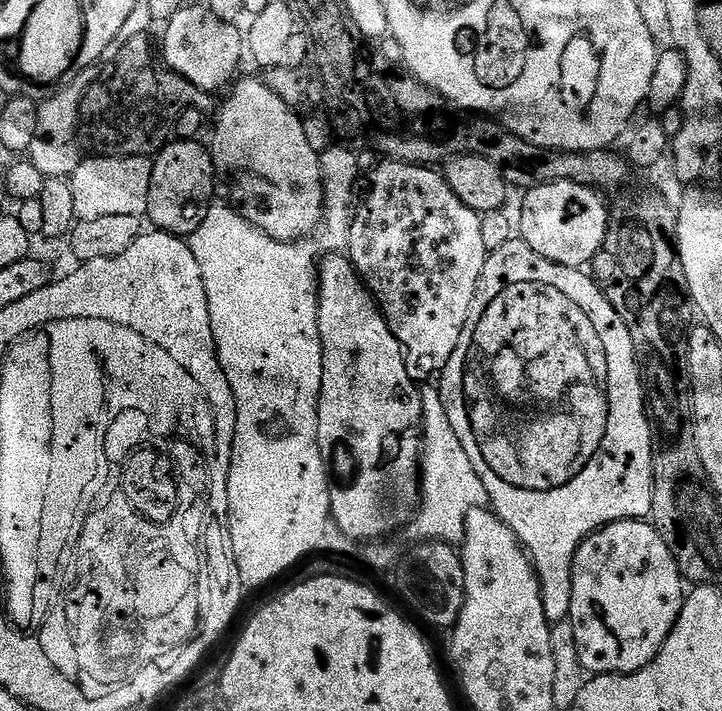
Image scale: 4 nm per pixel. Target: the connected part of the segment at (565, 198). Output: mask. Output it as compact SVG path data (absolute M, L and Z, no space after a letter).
M550 180L546 184L535 185L523 193L524 196L524 205L520 208L520 224L518 220L518 236L523 243L530 246L532 252L538 253L542 260L549 260L555 264L561 264L567 268L579 268L583 269L585 266L591 265L592 261L595 260L596 256L600 252L600 247L604 245L604 239L608 233L608 217L610 215L609 205L604 205L604 200L597 189L586 185L586 184L575 184L569 180Z

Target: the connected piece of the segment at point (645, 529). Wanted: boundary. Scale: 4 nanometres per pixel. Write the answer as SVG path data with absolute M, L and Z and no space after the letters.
M632 518L627 522L618 524L605 524L592 535L587 536L576 552L572 563L572 589L570 590L570 614L567 623L571 624L574 630L574 642L578 646L578 662L583 666L585 673L598 676L615 676L637 672L645 668L660 652L660 648L666 642L666 638L674 630L674 626L680 617L680 611L684 605L686 595L686 581L680 574L680 567L676 564L676 553L666 546L666 542L660 537L660 531L651 523L640 518Z

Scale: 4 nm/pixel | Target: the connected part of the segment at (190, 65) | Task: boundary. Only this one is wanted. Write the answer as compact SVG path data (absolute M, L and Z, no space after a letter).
M189 6L178 10L174 18L167 20L165 28L168 29L164 32L162 59L173 72L194 82L194 86L203 92L213 94L219 93L219 88L227 89L233 83L232 75L240 64L240 55L243 57L246 52L241 29L239 32L236 24L218 18L207 6Z

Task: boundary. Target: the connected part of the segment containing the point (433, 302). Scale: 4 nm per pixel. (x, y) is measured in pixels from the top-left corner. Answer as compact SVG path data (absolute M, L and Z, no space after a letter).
M377 163L370 173L372 193L352 217L346 249L348 259L375 298L394 338L398 338L413 361L420 360L410 368L410 375L417 382L423 382L427 376L435 377L443 372L446 362L450 362L458 346L458 338L462 338L484 263L490 258L482 242L481 213L470 210L470 206L466 206L458 194L450 190L443 175L434 171L431 167L418 164Z

